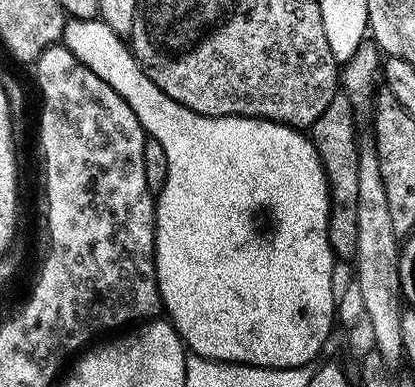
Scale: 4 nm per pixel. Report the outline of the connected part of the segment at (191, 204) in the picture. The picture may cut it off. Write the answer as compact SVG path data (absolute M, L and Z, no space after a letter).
M68 19L64 22L63 45L98 79L110 83L126 103L138 115L145 134L151 140L162 143L162 151L166 151L168 178L163 189L155 198L156 203L156 282L160 288L162 309L170 318L172 328L180 334L181 342L188 345L193 354L211 361L228 361L231 365L257 365L267 369L289 369L312 365L319 355L320 348L328 341L332 333L332 325L337 320L337 294L332 294L332 241L330 222L334 216L334 202L328 191L328 176L320 162L320 156L307 132L293 129L291 125L282 125L279 121L266 121L259 117L207 117L201 113L190 111L182 104L173 103L170 95L164 94L156 84L140 70L131 48L121 34L115 33L106 22L93 19L78 21Z

